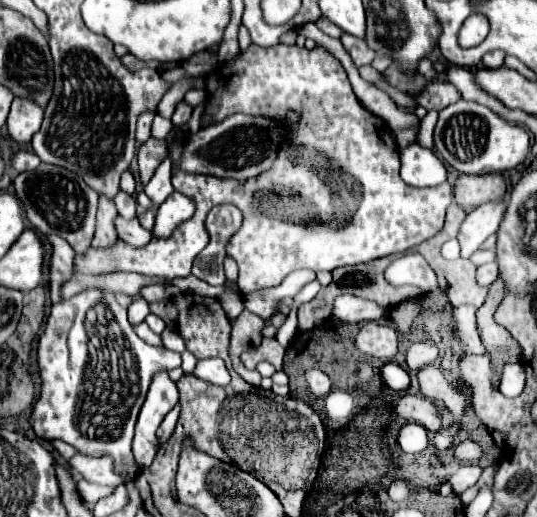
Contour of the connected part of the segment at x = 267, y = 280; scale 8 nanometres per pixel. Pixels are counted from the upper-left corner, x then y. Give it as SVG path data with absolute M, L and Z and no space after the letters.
M251 45L245 53L239 53L235 63L219 65L213 73L205 77L209 103L205 113L209 113L215 121L223 121L233 113L247 115L265 115L283 119L287 109L299 113L299 133L293 135L279 149L279 159L271 171L263 173L255 181L231 181L219 179L213 175L187 173L187 171L171 171L171 183L175 191L183 191L183 195L191 197L197 205L195 215L185 221L173 237L167 241L151 239L151 245L143 249L129 249L119 241L115 245L115 257L107 257L107 253L99 253L99 249L89 249L87 257L75 257L77 273L111 273L111 271L133 271L143 275L163 275L163 277L187 277L191 275L193 259L209 243L210 236L205 219L213 205L233 203L243 213L241 229L227 241L227 257L235 259L241 277L241 293L251 293L255 289L267 289L281 285L281 281L297 271L311 269L333 271L343 265L359 265L369 263L393 253L405 253L415 245L435 237L445 223L445 211L453 203L451 185L439 185L435 189L415 189L401 181L399 177L399 149L391 137L391 129L383 119L369 113L361 107L343 65L323 47L315 47L307 51L297 45L275 45L271 49L263 49Z

